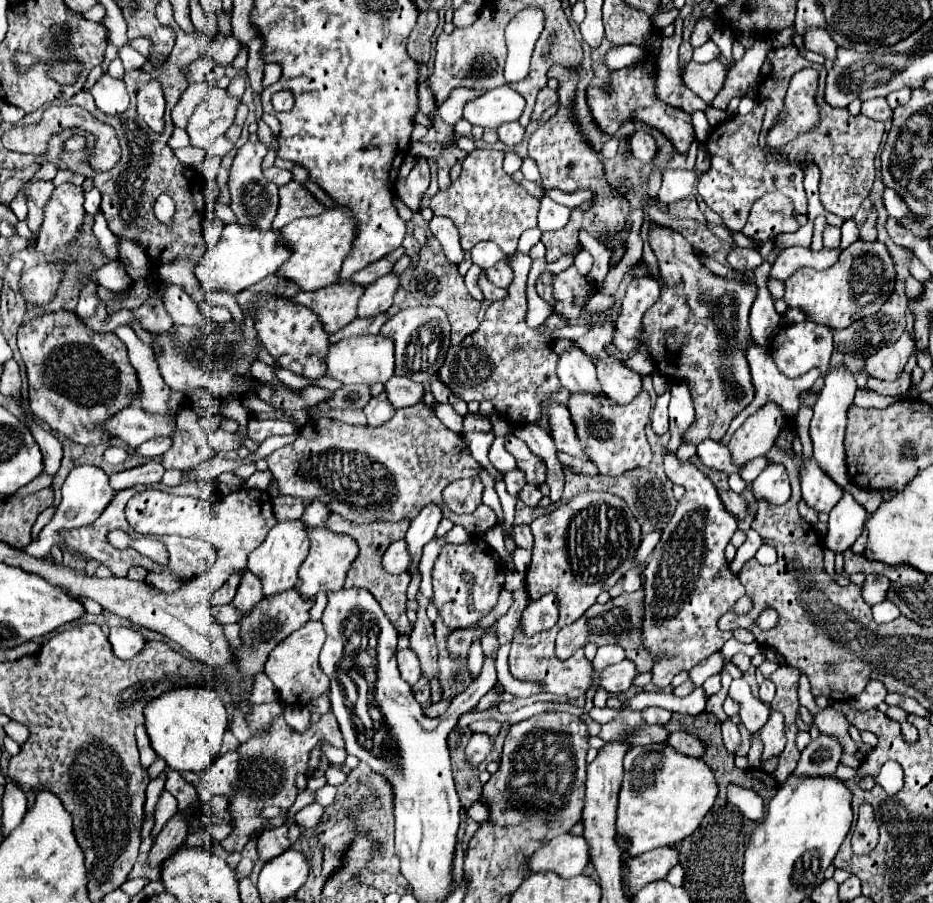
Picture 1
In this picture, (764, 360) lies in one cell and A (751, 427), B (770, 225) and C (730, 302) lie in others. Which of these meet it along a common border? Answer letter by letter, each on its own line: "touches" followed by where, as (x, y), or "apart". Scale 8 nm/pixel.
A: touches (754, 411)
B: apart
C: touches (752, 384)

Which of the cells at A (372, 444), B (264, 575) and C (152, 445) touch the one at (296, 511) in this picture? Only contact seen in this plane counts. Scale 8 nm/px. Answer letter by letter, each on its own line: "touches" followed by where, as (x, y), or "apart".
A: touches (295, 497)
B: touches (289, 520)
C: apart

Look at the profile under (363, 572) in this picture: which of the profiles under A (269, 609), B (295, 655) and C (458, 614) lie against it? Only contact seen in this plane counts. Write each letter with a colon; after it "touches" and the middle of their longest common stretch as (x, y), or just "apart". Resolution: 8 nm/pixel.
A: apart
B: apart
C: apart

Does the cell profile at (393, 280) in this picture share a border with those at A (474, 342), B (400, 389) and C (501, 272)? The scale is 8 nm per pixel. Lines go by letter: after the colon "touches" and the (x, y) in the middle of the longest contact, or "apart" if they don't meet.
A: apart
B: apart
C: apart

